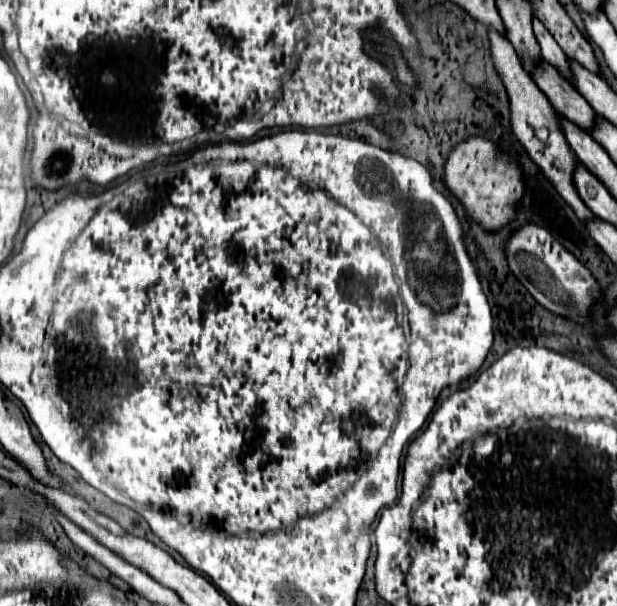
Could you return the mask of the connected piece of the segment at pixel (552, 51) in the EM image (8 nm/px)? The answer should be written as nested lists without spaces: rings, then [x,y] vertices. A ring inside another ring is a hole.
[[[533,18],[533,32],[535,32],[535,38],[539,40],[543,58],[545,58],[553,68],[557,68],[557,72],[559,72],[567,82],[573,84],[573,74],[571,74],[567,56],[561,52],[559,44],[553,40],[553,36],[549,34],[549,30],[547,30],[537,18]]]

